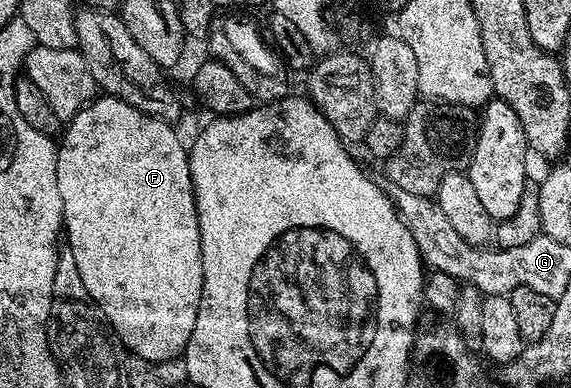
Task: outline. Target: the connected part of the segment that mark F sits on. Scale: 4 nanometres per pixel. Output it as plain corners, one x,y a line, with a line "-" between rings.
98,96
78,113
75,118
69,119
68,125
65,127
64,135
66,139
57,143
58,159
56,160
56,184
60,184
60,200
62,201
62,225
64,227
64,242
68,249
72,252
72,256
76,260
76,269
80,271
80,280
84,280
84,288
88,288
88,296
92,296
99,308
104,312
104,316
110,321
110,327
117,334
119,343
133,357
143,358
144,360
152,360
153,362
163,362
164,360
172,360
173,358
185,355
186,345
192,336
192,332
196,328
196,312
200,308
200,296
202,295
202,281
204,280
204,268
202,267
202,249
200,248
200,220
196,212
196,196
194,195
194,185
192,184
192,172
190,171
190,156
188,153
187,143
178,139
178,134
174,131
175,127
168,122
162,122
159,118
148,116
144,112
140,112
140,108
132,108
132,104
128,104
124,100
113,96

